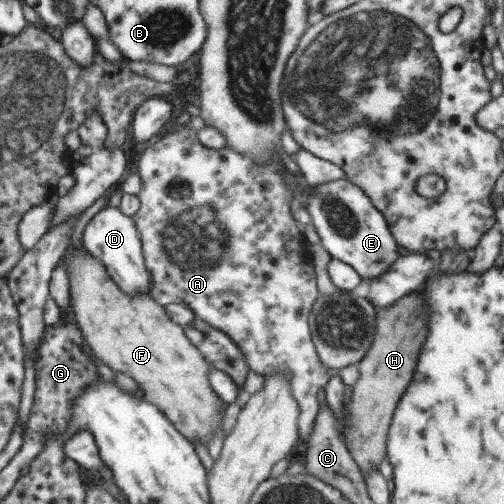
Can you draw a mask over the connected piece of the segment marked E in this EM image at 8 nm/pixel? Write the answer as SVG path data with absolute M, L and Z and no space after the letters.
M346 176L315 186L303 204L326 252L332 259L349 264L362 278L384 276L402 253L386 217L372 204L371 197Z

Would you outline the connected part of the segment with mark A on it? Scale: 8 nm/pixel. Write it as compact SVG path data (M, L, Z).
M189 126L161 136L142 152L138 160L142 190L137 194L140 208L134 214L143 236L144 265L150 273L151 297L165 308L170 303L186 304L195 318L226 332L240 346L248 368L262 376L288 374L292 393L303 410L300 436L307 441L315 431L318 418L318 392L326 388L330 375L320 362L312 344L308 314L318 298L316 274L303 230L298 230L292 212L292 190L284 180L284 168L274 164L256 164L231 148L211 149L198 140Z

